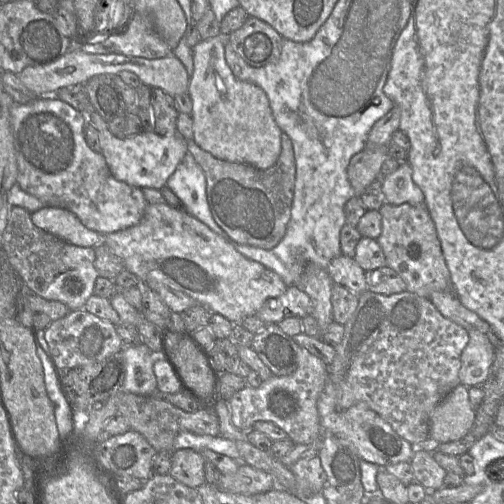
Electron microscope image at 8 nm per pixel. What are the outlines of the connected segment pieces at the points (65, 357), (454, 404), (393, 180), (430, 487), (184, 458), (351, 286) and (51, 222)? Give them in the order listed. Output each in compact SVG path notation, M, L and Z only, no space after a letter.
M85 309L70 311L53 321L44 330L44 337L51 357L58 370L68 370L100 362L122 351L124 343L116 331L116 325Z
M459 384L450 391L434 408L430 417L430 437L440 444L464 438L472 429L476 411L469 398L469 387Z
M401 162L399 168L381 179L385 203L401 205L423 205L425 196L412 179L412 168L408 162Z
M415 450L410 461L415 482L420 483L428 492L434 492L444 486L447 471L433 457L433 452Z
M189 448L172 452L169 475L180 483L197 489L205 483L205 459L201 453Z
M343 254L336 257L330 262L327 273L334 284L344 286L357 296L368 290L365 281L365 271L351 257Z
M44 206L31 213L31 220L38 228L53 236L80 247L95 247L102 235L87 228L71 211Z

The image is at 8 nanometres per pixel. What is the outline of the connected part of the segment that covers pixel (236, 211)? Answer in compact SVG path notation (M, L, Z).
M285 133L281 135L281 152L277 162L262 170L254 166L220 160L201 149L194 140L187 141L188 152L202 168L206 178L206 194L211 214L217 225L235 242L243 245L272 250L284 237L291 218L291 208L295 186L295 157L291 139Z

